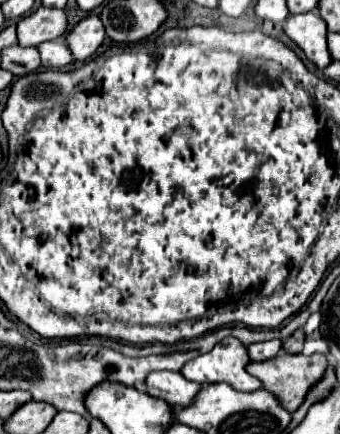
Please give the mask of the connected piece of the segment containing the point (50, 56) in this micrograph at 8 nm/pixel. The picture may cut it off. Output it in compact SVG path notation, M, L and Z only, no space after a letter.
M63 37L61 39L55 39L55 41L45 41L45 43L39 43L37 45L37 51L41 53L41 65L43 67L53 67L53 69L59 69L59 67L65 67L67 63L73 61L73 55L69 51L69 47L65 45Z

